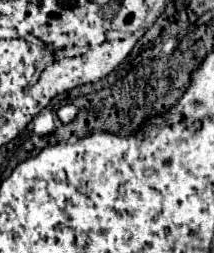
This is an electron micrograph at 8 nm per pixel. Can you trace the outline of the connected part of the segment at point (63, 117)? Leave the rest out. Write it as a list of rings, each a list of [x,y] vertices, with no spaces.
[[[71,103],[63,105],[57,111],[57,116],[61,122],[63,122],[63,124],[69,124],[69,122],[73,122],[77,114],[79,114],[79,108]]]

